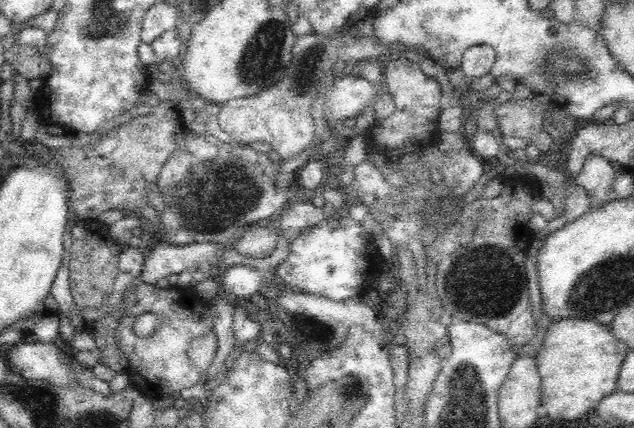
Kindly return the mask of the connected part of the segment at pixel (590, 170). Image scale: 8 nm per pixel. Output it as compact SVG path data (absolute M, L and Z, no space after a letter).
M588 156L580 174L572 178L576 186L588 192L592 208L600 208L610 200L616 200L616 194L612 188L614 180L616 180L616 170L612 168L610 160L602 156Z

